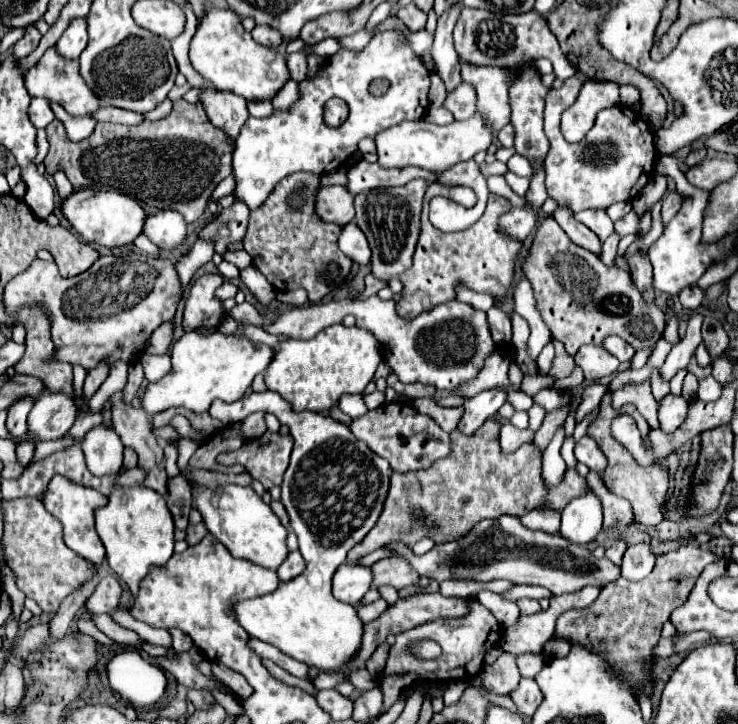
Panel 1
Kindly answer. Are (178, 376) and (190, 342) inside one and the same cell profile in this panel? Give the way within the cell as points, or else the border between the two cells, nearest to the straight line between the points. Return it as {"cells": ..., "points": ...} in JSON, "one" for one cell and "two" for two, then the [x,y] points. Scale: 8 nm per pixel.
{"cells":"one","points":[[180,376]]}

